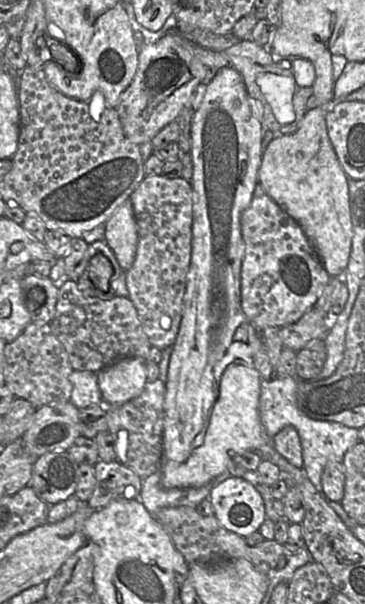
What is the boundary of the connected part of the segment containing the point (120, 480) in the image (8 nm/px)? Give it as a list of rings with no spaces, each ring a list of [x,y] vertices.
[[[118,460],[95,464],[96,485],[86,504],[98,509],[116,500],[140,498],[142,478],[130,467]]]

